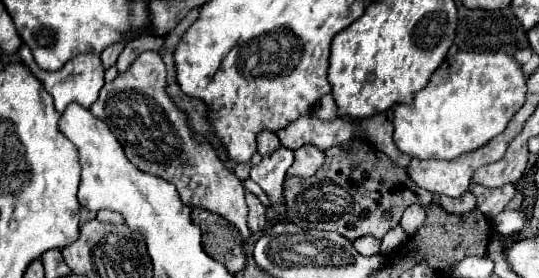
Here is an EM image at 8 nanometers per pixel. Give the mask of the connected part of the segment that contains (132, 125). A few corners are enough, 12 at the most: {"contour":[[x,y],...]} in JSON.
{"contour":[[141,52],[91,112],[145,174],[183,204],[237,226],[245,188],[191,138],[165,92],[165,64]]}

